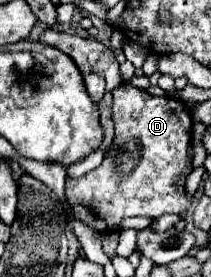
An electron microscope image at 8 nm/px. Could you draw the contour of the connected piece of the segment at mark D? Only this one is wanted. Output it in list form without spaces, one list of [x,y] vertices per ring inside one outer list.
[[[121,82],[119,88],[115,88],[113,92],[113,122],[115,122],[115,142],[107,154],[107,158],[103,160],[103,164],[81,176],[81,178],[67,178],[67,200],[75,212],[75,218],[79,218],[81,222],[85,222],[87,226],[91,226],[95,232],[103,234],[103,232],[109,232],[109,230],[117,230],[119,228],[119,222],[127,216],[163,216],[163,214],[183,214],[185,210],[189,210],[191,202],[187,198],[187,190],[185,190],[185,178],[191,174],[193,170],[193,164],[191,164],[191,156],[189,156],[189,148],[191,148],[191,132],[193,132],[193,118],[191,118],[191,112],[187,108],[187,104],[183,100],[177,100],[177,98],[167,98],[167,96],[153,96],[149,94],[147,90],[143,88],[137,88],[129,82]]]

